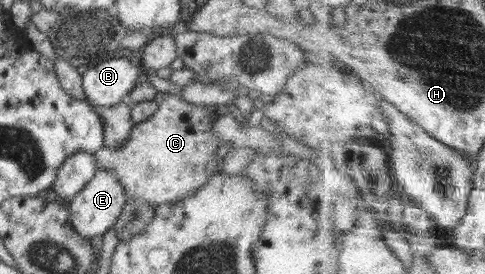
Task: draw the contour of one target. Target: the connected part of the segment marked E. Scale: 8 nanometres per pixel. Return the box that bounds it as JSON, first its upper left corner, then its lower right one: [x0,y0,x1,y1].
[67,168,126,238]

